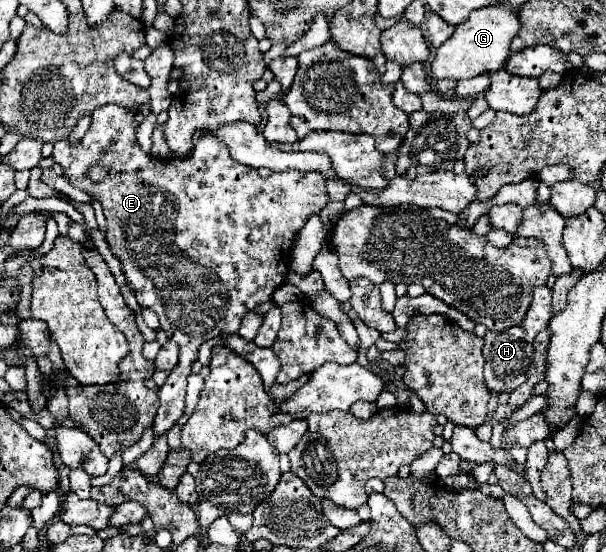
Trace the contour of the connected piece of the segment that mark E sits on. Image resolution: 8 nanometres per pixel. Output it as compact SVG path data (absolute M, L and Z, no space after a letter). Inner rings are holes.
M102 105L102 107L96 107L92 111L92 123L90 123L90 129L86 131L86 135L82 137L82 141L78 145L72 145L68 139L60 139L54 143L54 161L60 163L68 175L68 181L86 191L88 195L92 195L94 199L98 199L104 207L104 217L106 217L106 241L112 249L112 253L120 259L122 263L122 273L124 277L128 279L130 287L136 291L136 299L142 307L148 307L152 309L158 319L160 319L160 327L166 331L168 339L174 339L180 347L180 361L178 365L170 371L166 383L160 387L158 391L158 397L160 397L160 407L158 407L158 413L156 413L156 419L154 419L154 437L160 437L164 435L182 415L184 415L184 397L186 397L186 377L190 375L190 365L192 361L196 361L196 353L198 353L198 347L206 341L206 339L212 339L220 333L236 333L238 327L240 327L240 321L242 317L254 309L254 305L258 303L264 303L264 301L270 301L272 299L272 293L278 285L284 283L284 277L286 277L286 271L288 271L288 263L290 263L290 253L292 251L292 243L294 243L294 235L298 233L298 227L302 227L302 223L306 221L306 215L314 215L314 213L320 213L324 209L324 205L328 203L328 197L326 197L326 191L324 191L324 179L322 175L314 175L314 173L306 173L306 171L284 171L284 173L272 173L268 177L260 177L256 169L248 167L248 165L242 165L238 161L234 161L226 149L226 145L212 133L206 133L194 147L192 155L186 157L186 159L156 159L152 157L150 153L142 151L142 147L138 145L136 141L136 115L124 107L118 107L118 105ZM92 163L102 163L110 175L102 181L102 183L94 183L88 179L86 171Z

